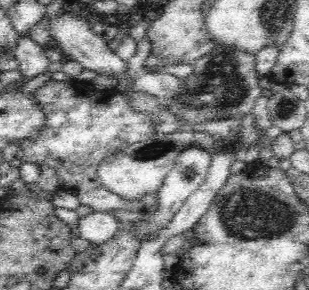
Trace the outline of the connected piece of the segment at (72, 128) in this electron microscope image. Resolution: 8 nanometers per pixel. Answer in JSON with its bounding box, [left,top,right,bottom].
[16,76,160,212]

